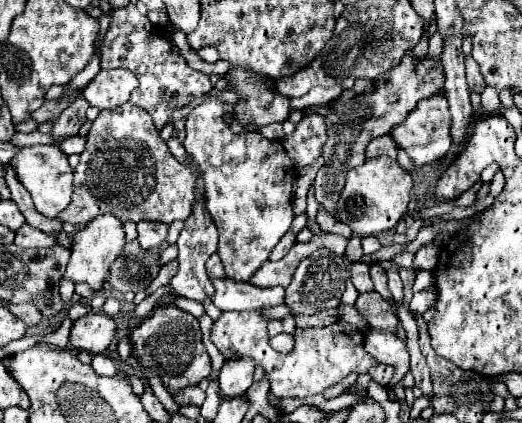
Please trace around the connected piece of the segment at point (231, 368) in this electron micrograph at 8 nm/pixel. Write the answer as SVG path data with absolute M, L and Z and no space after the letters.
M232 358L232 362L224 362L220 370L220 392L228 398L244 396L246 390L252 386L254 376L254 362L250 358Z

